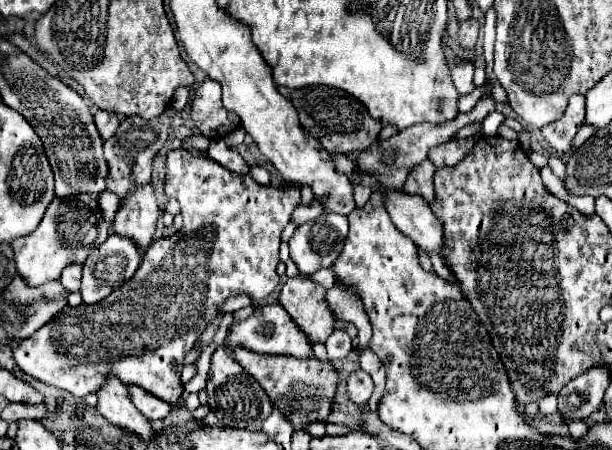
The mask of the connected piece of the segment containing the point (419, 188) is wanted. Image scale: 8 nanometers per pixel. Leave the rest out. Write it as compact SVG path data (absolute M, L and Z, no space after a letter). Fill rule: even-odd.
M426 158L424 162L420 162L418 166L414 166L410 170L410 174L404 182L404 192L420 194L428 202L432 202L432 198L434 198L434 186L432 186L434 172L436 172L436 166L430 162L430 158Z

